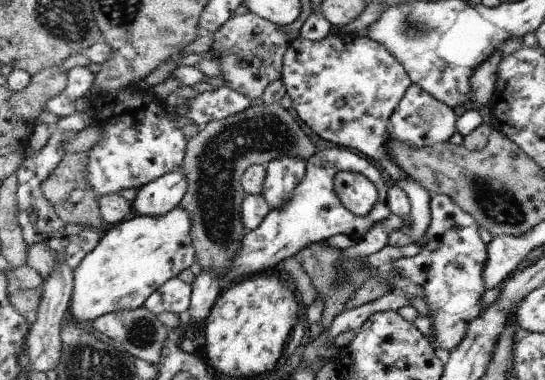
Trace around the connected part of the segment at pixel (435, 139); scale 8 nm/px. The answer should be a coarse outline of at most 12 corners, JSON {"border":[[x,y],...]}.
{"border":[[411,84],[391,115],[390,137],[436,147],[458,116]]}

